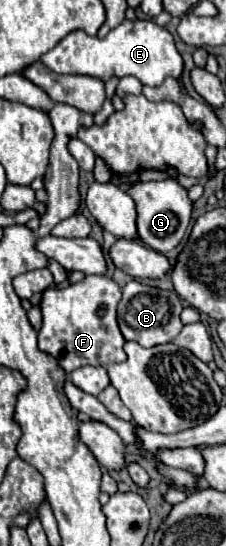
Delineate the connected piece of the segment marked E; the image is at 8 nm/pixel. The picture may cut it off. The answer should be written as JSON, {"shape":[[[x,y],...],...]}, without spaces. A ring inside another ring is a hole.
{"shape":[[[125,19],[121,25],[111,29],[107,37],[99,39],[87,35],[85,31],[71,31],[63,37],[51,51],[41,57],[41,63],[55,73],[73,73],[73,75],[91,75],[101,81],[115,77],[133,75],[143,85],[157,87],[165,77],[179,77],[183,71],[183,57],[175,47],[175,37],[161,25],[151,19]]]}

